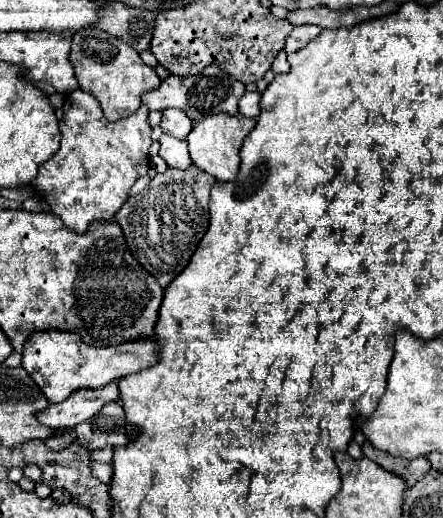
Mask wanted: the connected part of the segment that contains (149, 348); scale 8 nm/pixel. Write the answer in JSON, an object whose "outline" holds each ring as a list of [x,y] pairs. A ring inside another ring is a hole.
{"outline":[[[37,331],[31,333],[23,347],[21,367],[31,375],[39,385],[49,403],[65,401],[77,389],[101,389],[119,377],[133,375],[141,369],[147,369],[155,363],[155,345],[153,337],[147,341],[135,341],[125,347],[89,347],[83,343],[81,335],[67,331]]]}

